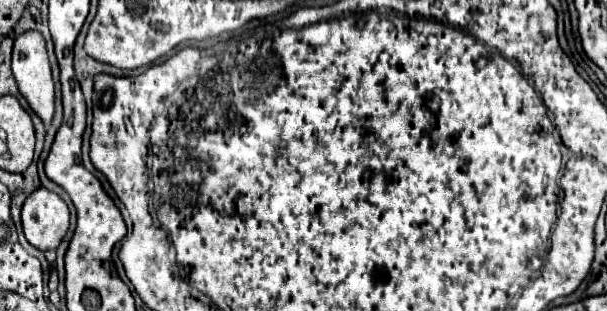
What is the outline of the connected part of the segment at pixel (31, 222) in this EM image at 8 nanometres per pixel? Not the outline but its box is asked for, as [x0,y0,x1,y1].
[21,186,69,250]

